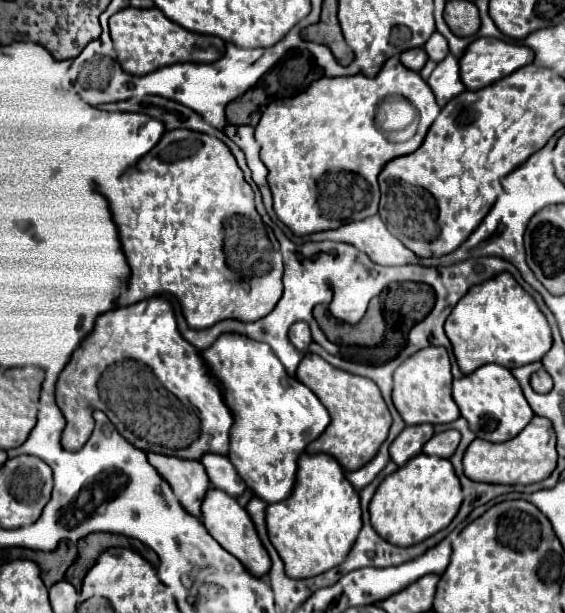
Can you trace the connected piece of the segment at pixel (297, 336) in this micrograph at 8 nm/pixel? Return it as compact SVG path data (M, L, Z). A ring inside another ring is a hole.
M296 322L296 324L290 328L288 338L290 338L290 342L296 346L296 350L306 352L306 350L308 350L308 344L312 342L312 334L310 334L308 322Z

